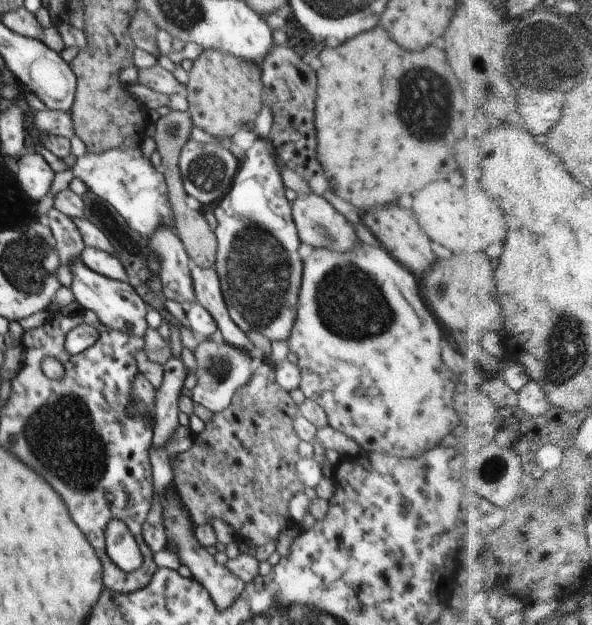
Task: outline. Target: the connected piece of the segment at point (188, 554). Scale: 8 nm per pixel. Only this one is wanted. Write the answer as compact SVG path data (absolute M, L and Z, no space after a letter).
M170 483L158 495L158 501L162 507L162 520L168 541L174 546L181 562L188 566L193 579L200 582L208 590L210 598L219 609L230 608L240 598L240 594L246 586L245 582L232 574L224 564L216 562L214 556L208 553L206 547L196 540L196 536L194 536L195 524L193 523L195 517L191 517L195 514L192 510L187 509L182 492L178 492L178 488L173 483Z

